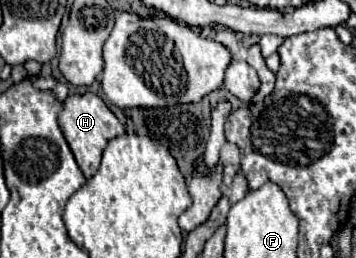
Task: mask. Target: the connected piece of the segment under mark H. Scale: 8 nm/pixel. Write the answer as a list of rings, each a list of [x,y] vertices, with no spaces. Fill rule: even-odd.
[[[84,93],[84,95],[68,95],[68,99],[64,101],[64,109],[58,115],[58,123],[60,129],[76,157],[78,167],[82,169],[84,177],[90,179],[98,167],[100,167],[100,159],[102,159],[102,151],[106,147],[106,143],[114,137],[124,135],[125,128],[122,123],[116,119],[116,115],[108,109],[108,105],[94,93]]]

